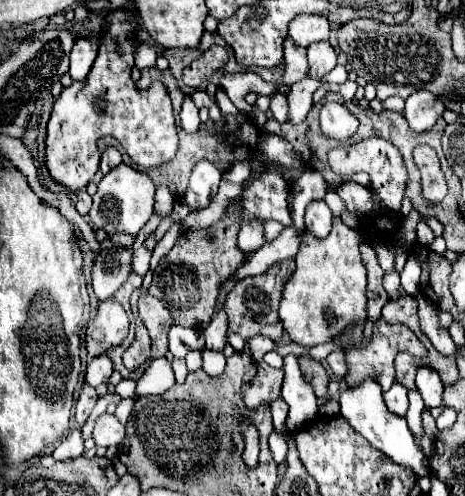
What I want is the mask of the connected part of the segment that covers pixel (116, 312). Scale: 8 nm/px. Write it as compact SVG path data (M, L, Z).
M106 299L106 301L100 301L98 305L98 313L94 317L94 321L90 323L88 331L86 331L86 349L88 349L88 355L90 357L96 357L96 355L102 355L106 353L110 347L116 347L120 345L126 335L128 335L128 315L124 311L124 307L116 301L116 299Z

